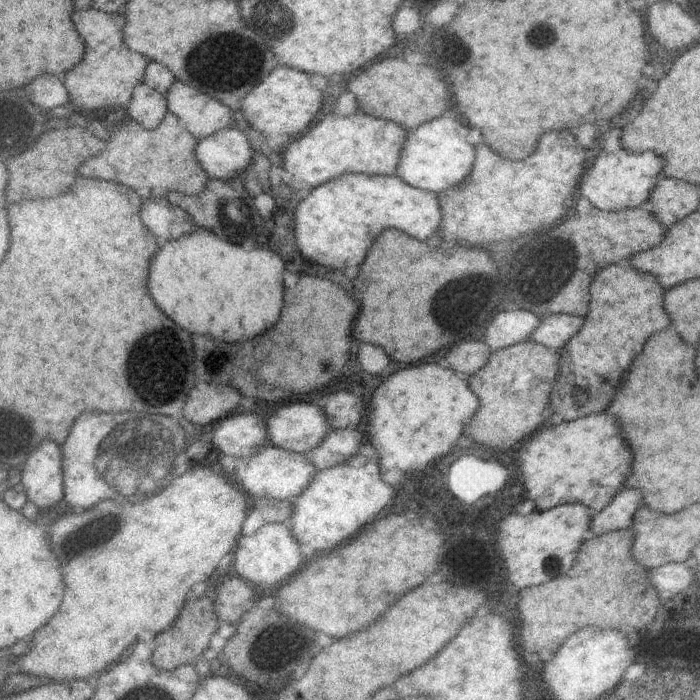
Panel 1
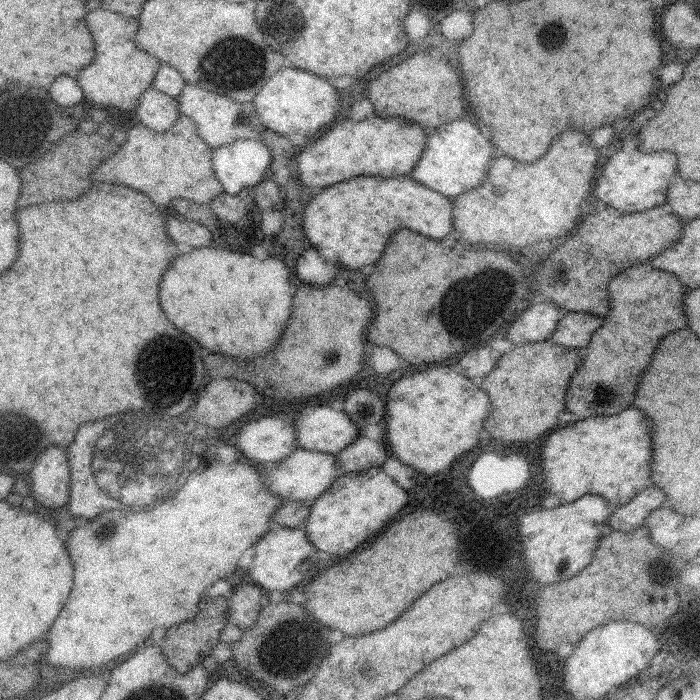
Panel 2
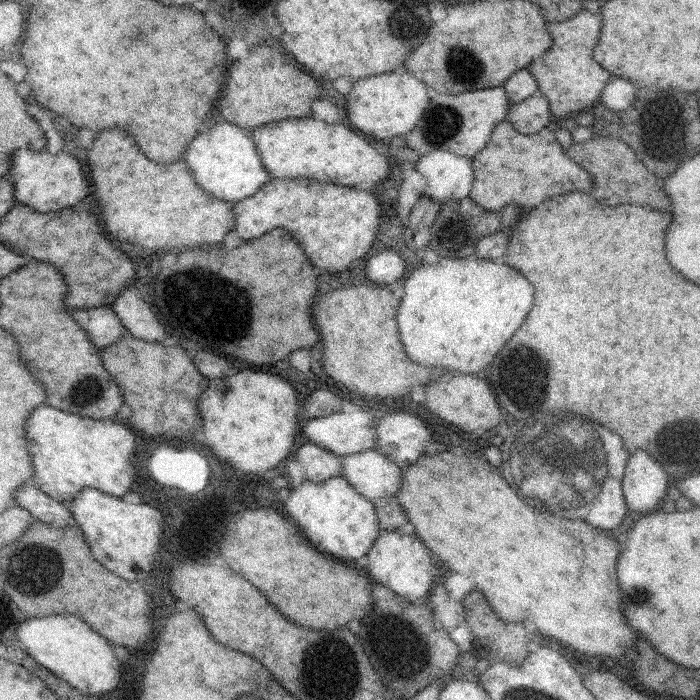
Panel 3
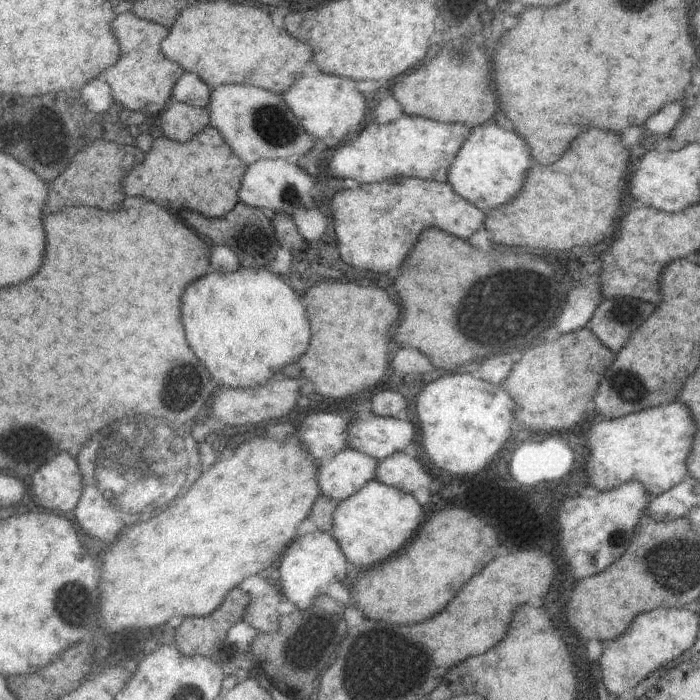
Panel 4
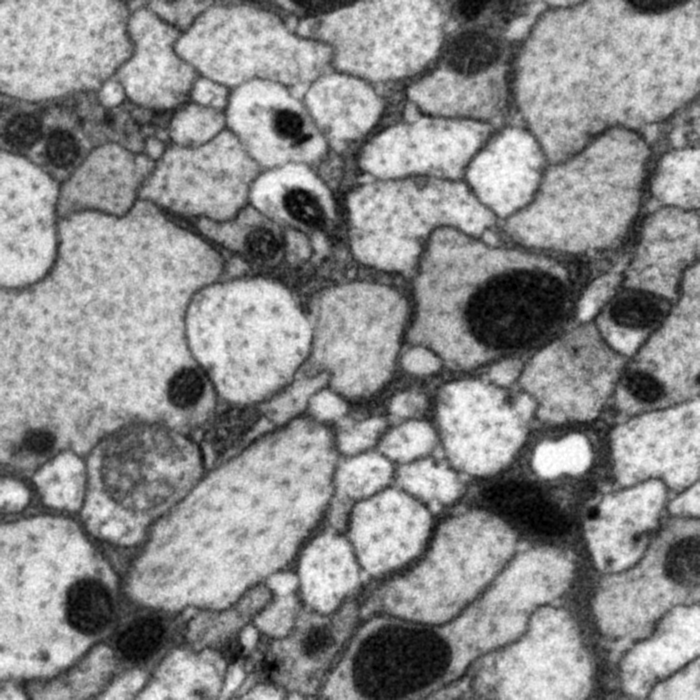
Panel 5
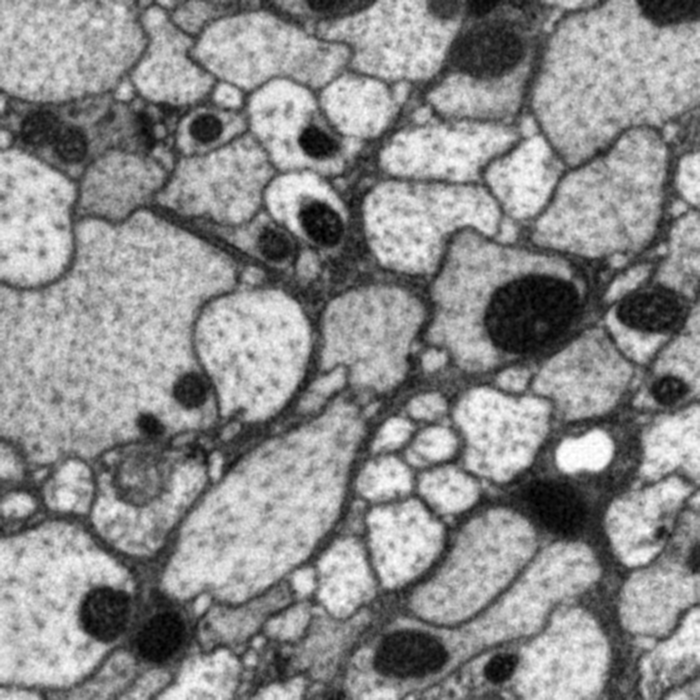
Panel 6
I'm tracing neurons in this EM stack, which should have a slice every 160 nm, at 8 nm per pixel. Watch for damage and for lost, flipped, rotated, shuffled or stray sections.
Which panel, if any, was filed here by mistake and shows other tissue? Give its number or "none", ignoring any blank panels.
none

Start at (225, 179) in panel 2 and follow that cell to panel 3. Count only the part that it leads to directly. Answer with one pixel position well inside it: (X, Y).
(449, 176)

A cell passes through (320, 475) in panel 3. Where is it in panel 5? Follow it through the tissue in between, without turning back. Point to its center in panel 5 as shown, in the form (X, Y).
(419, 478)

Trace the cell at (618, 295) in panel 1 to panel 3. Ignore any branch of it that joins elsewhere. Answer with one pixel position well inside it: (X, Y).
(55, 349)

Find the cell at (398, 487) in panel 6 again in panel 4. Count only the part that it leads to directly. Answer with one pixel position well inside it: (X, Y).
(341, 477)

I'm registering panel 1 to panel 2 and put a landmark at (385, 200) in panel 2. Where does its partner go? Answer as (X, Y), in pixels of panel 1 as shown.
(385, 200)

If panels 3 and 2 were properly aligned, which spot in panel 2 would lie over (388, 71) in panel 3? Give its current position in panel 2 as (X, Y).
(311, 71)

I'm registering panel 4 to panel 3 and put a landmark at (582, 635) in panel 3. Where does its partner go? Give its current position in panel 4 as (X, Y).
(117, 635)

